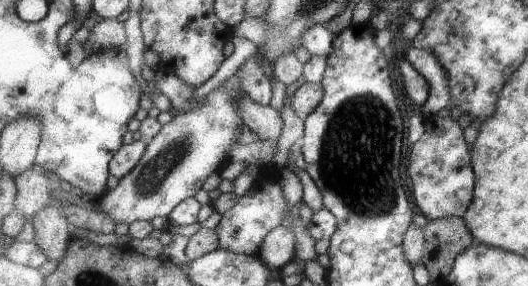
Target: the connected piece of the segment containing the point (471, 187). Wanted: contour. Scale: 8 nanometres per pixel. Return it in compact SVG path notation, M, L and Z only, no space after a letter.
M435 114L424 116L424 136L411 148L408 171L415 202L428 220L464 217L468 212L476 188L476 176L470 162L471 147L464 138L460 122L451 115L448 118Z

